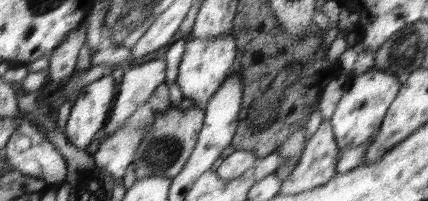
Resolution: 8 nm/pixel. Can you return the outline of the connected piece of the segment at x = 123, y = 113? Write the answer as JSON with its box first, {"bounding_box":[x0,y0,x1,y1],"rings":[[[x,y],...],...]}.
{"bounding_box":[102,58,166,137],"rings":[[[162,58],[120,72],[117,103],[102,137],[111,135],[140,105],[147,103],[153,92],[165,82],[166,62]]]}

